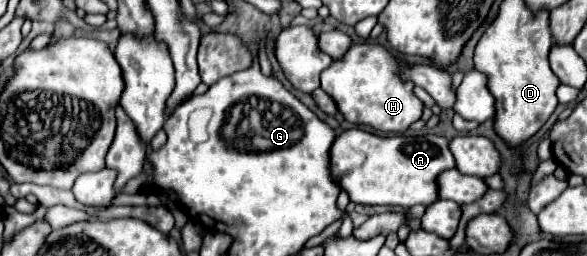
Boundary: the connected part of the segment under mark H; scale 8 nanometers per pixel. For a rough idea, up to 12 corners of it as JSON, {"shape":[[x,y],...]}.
{"shape":[[351,45],[321,75],[349,123],[403,133],[423,115],[407,65]]}

